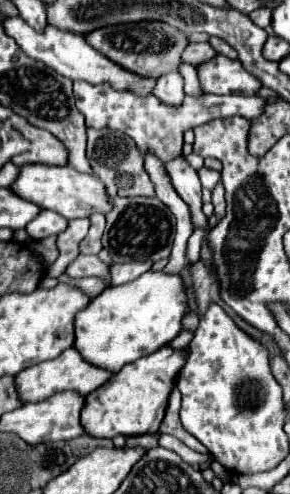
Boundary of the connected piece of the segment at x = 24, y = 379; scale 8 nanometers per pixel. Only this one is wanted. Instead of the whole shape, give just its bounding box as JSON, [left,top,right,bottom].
[16,347,112,403]

